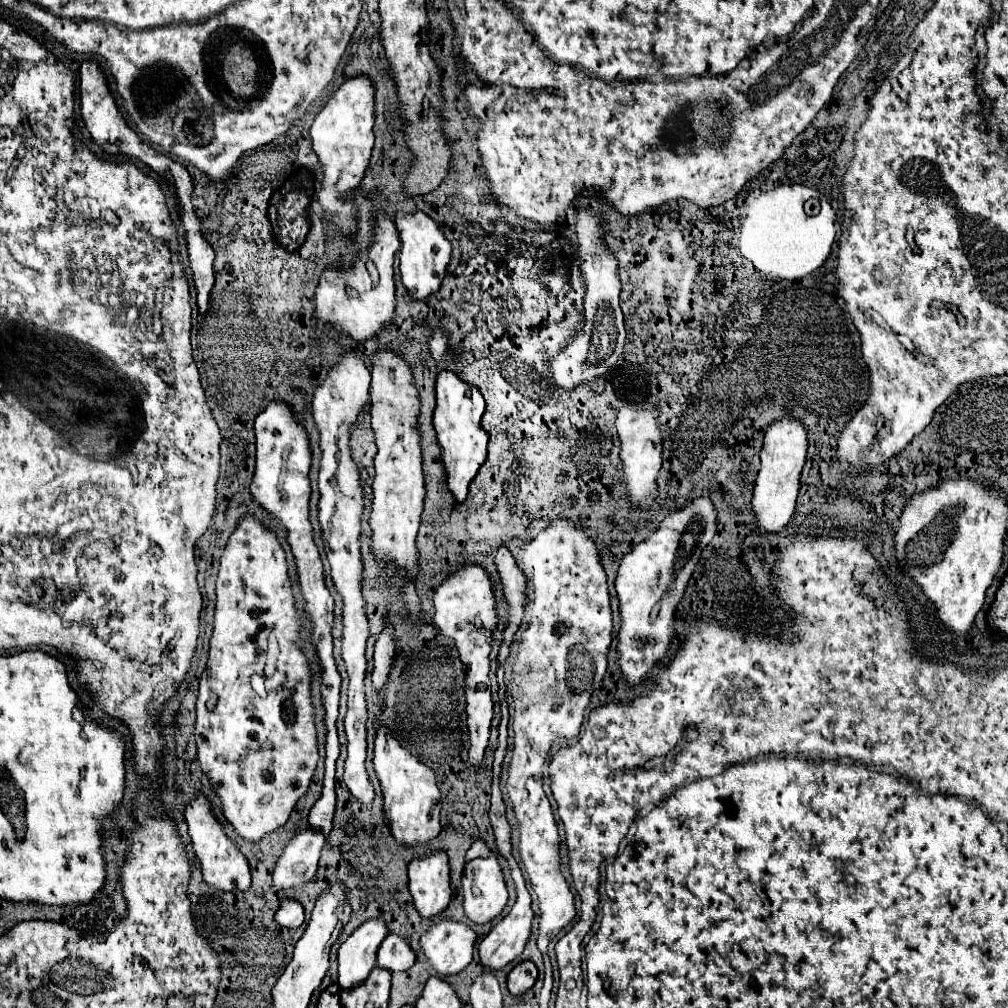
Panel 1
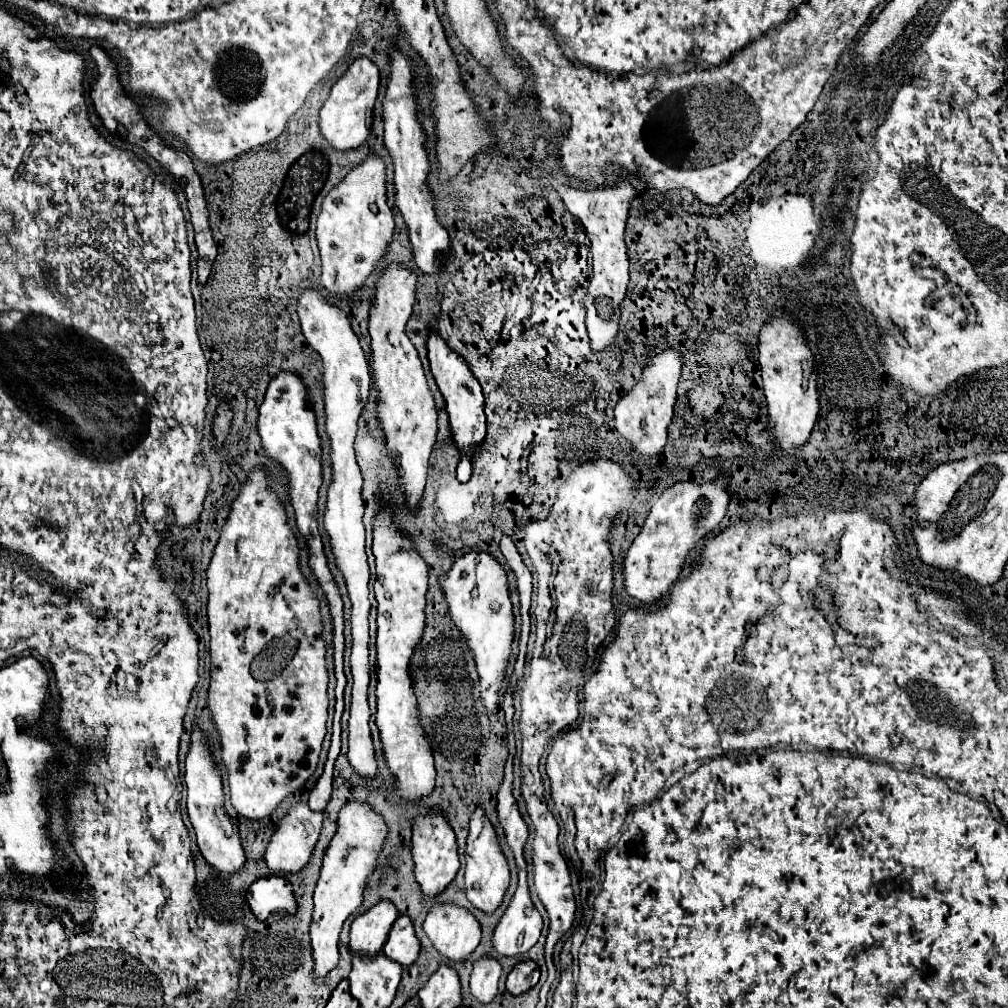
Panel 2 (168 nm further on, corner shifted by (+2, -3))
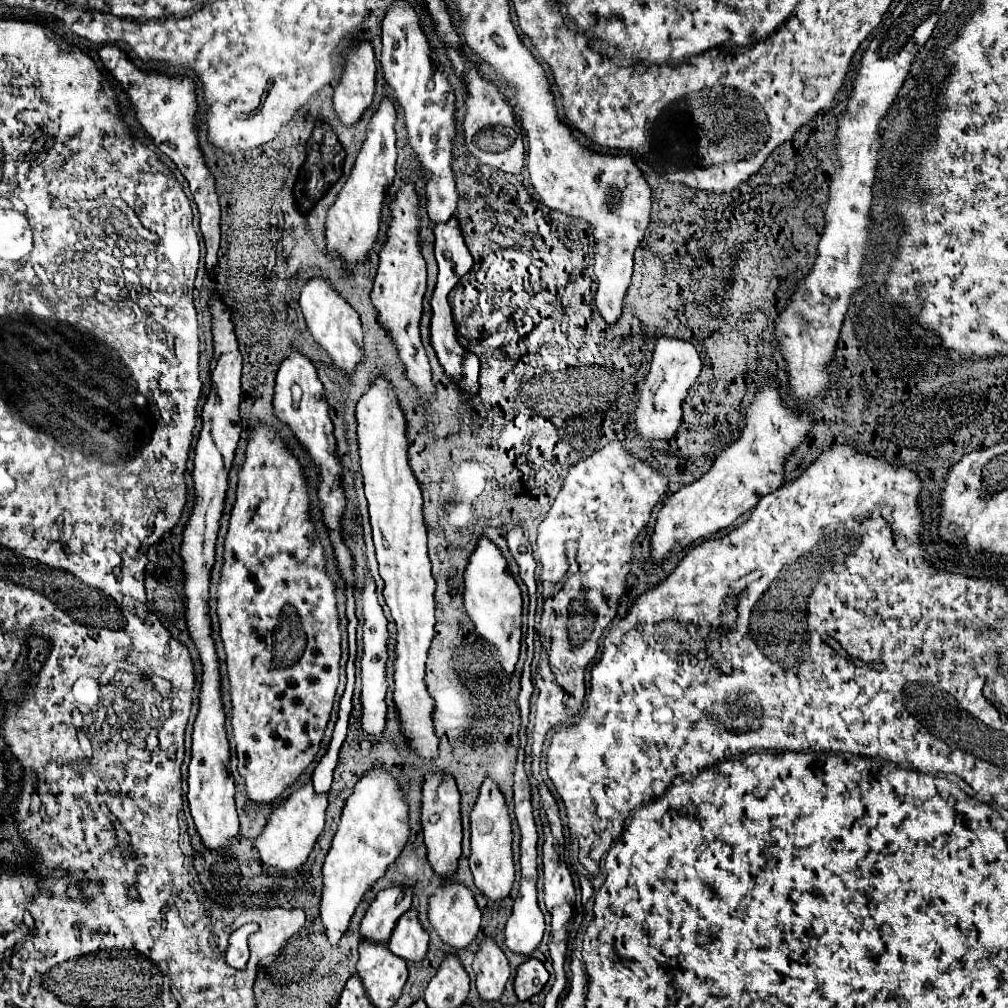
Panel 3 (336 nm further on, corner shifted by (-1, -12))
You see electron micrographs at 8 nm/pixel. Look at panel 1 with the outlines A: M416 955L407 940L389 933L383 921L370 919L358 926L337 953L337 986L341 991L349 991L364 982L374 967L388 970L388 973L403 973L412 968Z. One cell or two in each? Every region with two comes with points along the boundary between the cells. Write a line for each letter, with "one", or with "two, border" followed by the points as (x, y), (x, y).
A: two, border (388, 932), (376, 950), (376, 966)

